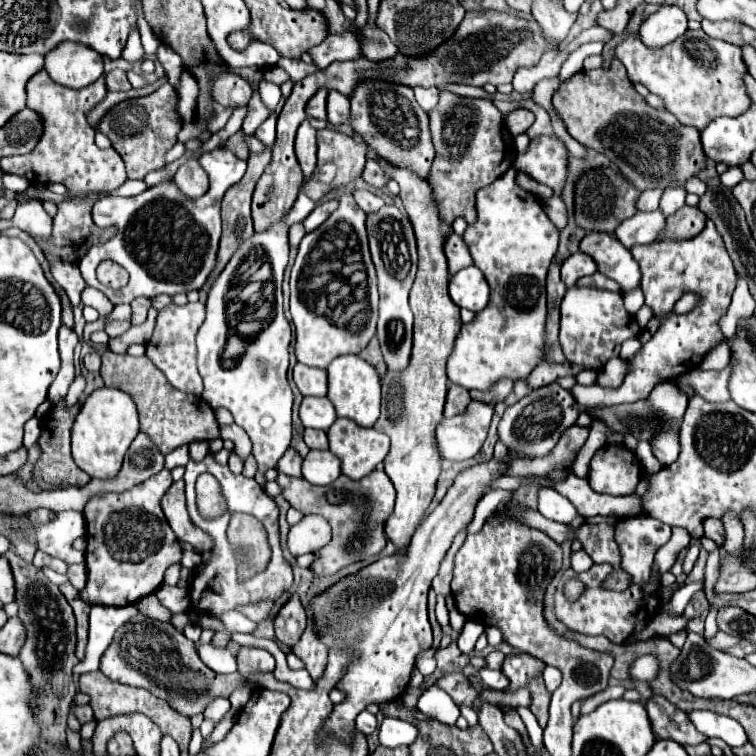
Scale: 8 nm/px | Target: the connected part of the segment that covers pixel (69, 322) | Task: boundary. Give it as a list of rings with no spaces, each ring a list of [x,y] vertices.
[[[58,290],[58,294],[60,294],[60,298],[62,298],[62,322],[66,324],[66,326],[74,326],[74,318],[72,318],[72,306],[70,306],[70,302],[66,300],[66,294],[62,292],[62,290]]]

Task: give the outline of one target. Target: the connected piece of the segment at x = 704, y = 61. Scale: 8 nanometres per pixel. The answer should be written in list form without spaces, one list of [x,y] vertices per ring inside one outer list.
[[[688,30],[662,50],[646,48],[638,34],[634,34],[616,46],[616,58],[626,66],[630,80],[644,84],[664,100],[664,108],[682,124],[698,130],[718,116],[740,116],[750,102],[742,82],[748,72],[742,50],[724,40],[710,38],[704,30]]]

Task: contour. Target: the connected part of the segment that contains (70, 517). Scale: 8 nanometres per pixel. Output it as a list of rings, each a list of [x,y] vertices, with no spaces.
[[[70,510],[70,512],[60,512],[54,522],[46,522],[44,526],[32,528],[32,530],[34,530],[34,534],[28,534],[26,530],[24,530],[24,534],[26,534],[26,540],[32,542],[32,544],[36,544],[38,550],[42,550],[42,552],[46,552],[46,554],[50,554],[50,556],[54,556],[54,558],[60,558],[60,560],[64,560],[66,564],[84,562],[84,552],[76,552],[76,550],[72,548],[72,542],[74,542],[76,538],[80,538],[80,536],[86,534],[84,516],[82,516],[80,512],[74,512],[74,510]]]

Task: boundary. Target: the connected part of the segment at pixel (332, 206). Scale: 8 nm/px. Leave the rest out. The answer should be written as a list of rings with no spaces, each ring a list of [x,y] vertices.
[[[328,200],[328,202],[322,202],[322,204],[318,204],[316,208],[314,208],[314,212],[304,220],[304,228],[306,228],[306,232],[310,232],[310,230],[314,230],[314,228],[318,228],[334,210],[338,208],[338,202],[336,200]]]

